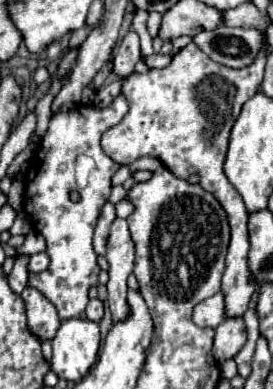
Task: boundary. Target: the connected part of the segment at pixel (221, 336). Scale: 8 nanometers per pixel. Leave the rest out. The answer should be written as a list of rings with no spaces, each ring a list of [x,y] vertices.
[[[227,318],[215,328],[215,360],[217,364],[223,364],[225,360],[231,360],[245,344],[247,340],[247,328],[243,318]]]

